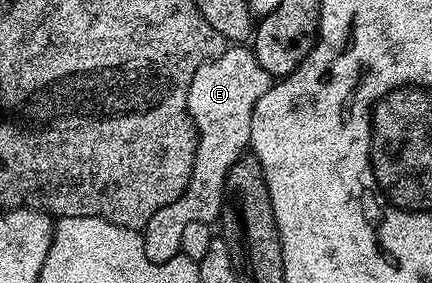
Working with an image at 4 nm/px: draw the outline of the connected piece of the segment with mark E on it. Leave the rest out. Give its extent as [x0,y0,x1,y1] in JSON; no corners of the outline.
[143,45,271,263]

